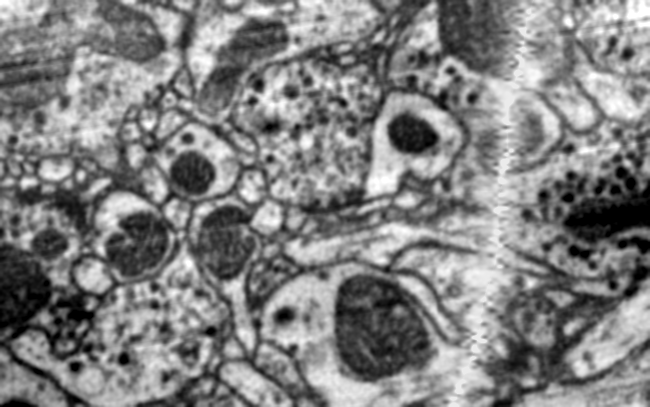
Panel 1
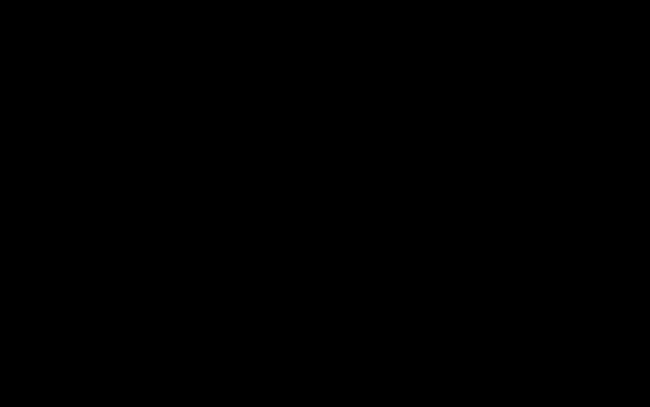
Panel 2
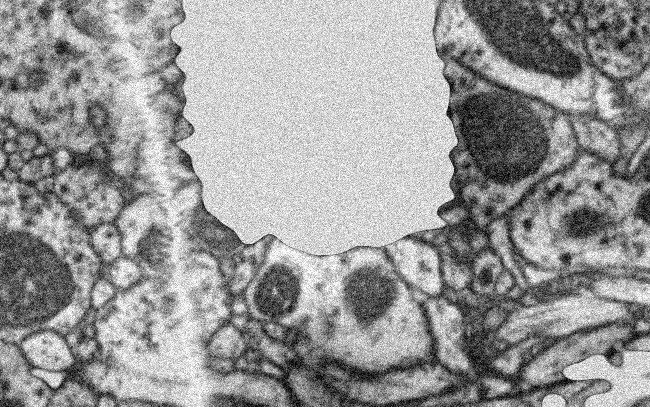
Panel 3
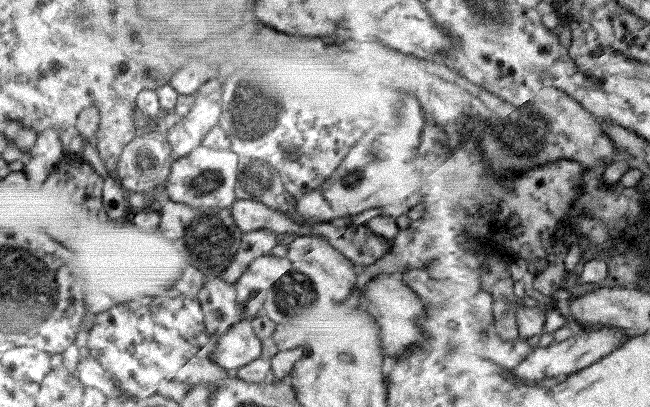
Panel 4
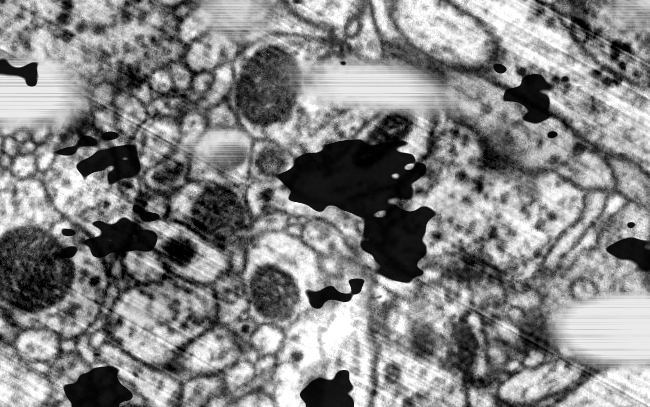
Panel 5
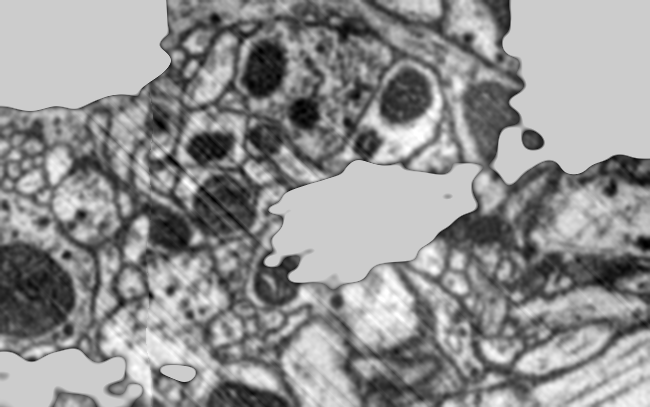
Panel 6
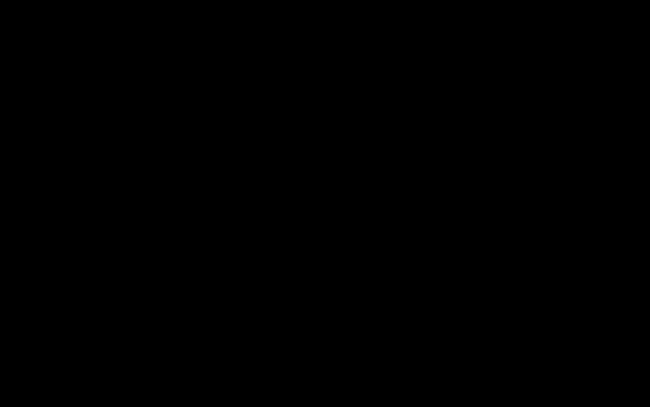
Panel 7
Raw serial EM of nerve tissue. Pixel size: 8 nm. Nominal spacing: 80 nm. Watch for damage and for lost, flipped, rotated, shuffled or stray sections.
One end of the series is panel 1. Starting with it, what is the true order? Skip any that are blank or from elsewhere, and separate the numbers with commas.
1, 3, 6, 4, 5

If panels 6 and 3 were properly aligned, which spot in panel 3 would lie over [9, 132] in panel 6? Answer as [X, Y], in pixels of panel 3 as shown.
[9, 121]

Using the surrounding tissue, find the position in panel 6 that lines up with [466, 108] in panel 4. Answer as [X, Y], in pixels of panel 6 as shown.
[481, 85]

